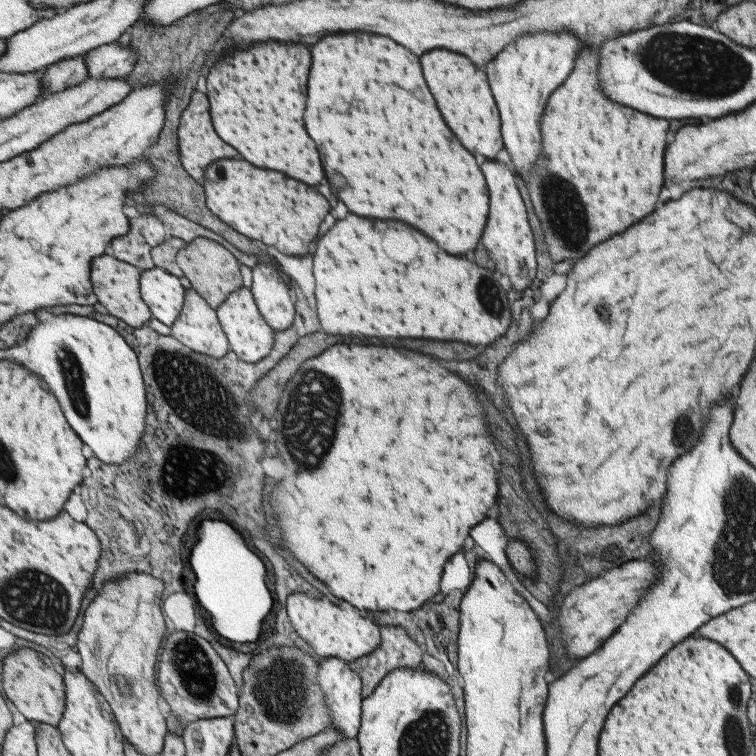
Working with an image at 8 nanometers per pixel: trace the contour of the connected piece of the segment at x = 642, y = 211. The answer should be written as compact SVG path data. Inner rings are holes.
M594 46L583 47L576 56L574 67L570 70L567 78L556 87L551 95L547 97L543 114L540 118L540 133L542 150L545 150L545 154L538 156L535 166L539 164L539 158L543 156L545 160L549 160L549 166L537 166L535 170L531 170L531 174L523 174L523 180L525 180L525 186L529 194L533 210L535 210L535 216L541 222L541 230L543 230L543 238L545 238L545 244L547 244L547 250L549 256L553 262L561 262L561 260L567 260L572 258L574 260L581 258L589 248L593 248L597 242L603 242L607 238L611 238L613 234L619 234L623 232L625 228L629 228L631 224L639 222L643 216L647 216L649 212L653 212L655 208L655 202L657 202L657 194L659 194L659 188L663 184L663 150L665 150L665 138L667 138L667 128L669 128L669 122L663 120L663 118L653 118L653 116L647 116L647 114L641 114L633 108L627 108L627 106L621 106L621 104L615 104L609 97L601 92L600 84L597 80L597 67L598 67L598 50Z

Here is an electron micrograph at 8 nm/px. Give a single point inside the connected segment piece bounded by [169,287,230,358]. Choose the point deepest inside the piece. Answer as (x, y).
(197, 327)

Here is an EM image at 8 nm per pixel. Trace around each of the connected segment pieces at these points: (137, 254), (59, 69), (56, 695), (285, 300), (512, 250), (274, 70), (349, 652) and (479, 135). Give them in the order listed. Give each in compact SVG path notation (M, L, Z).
M149 213L130 218L130 224L132 227L127 234L112 240L110 253L119 260L137 265L142 270L153 268L150 250L168 236L164 224Z
M84 56L62 60L60 63L52 64L44 72L43 95L49 95L53 92L63 92L66 88L81 84L88 77L88 63Z
M23 648L15 654L11 654L5 660L5 668L3 668L2 688L8 700L13 702L29 721L45 723L58 726L64 718L66 709L66 684L65 676L61 676L51 664L41 660L41 652L31 650L31 648Z
M262 261L251 271L252 283L249 290L261 316L276 331L289 328L294 319L295 308L280 268L273 263Z
M483 162L481 172L485 172L485 180L489 180L489 200L493 200L493 208L489 208L489 228L485 228L485 236L481 236L481 244L495 263L492 270L508 276L511 288L523 290L535 276L535 246L523 200L513 182L513 174L505 168L505 164Z
M267 40L265 44L251 44L245 50L229 51L222 57L214 59L214 63L210 65L209 72L206 73L207 92L209 92L209 104L213 104L213 128L217 128L217 136L221 136L221 140L225 140L227 144L233 144L233 148L237 148L237 152L241 152L243 160L247 160L249 164L257 166L257 168L269 168L269 170L277 170L277 172L285 172L287 176L295 178L295 180L305 180L305 184L319 184L323 180L323 168L321 168L321 160L317 154L315 144L311 142L311 138L305 134L303 128L303 108L305 108L305 80L307 80L307 72L309 72L309 50L303 44L293 44L293 42L271 42Z
M289 594L285 610L294 631L305 639L307 650L318 660L338 658L348 663L376 651L379 647L380 628L375 623L365 620L360 614L341 610L329 600L315 600L305 594Z
M449 50L425 52L421 56L421 68L425 68L425 80L429 80L429 90L437 96L437 104L441 104L441 116L445 116L445 124L457 132L457 140L469 148L469 152L477 152L485 158L493 158L501 148L499 136L499 109L495 97L491 96L487 78L483 68L478 68L466 56L459 56Z

